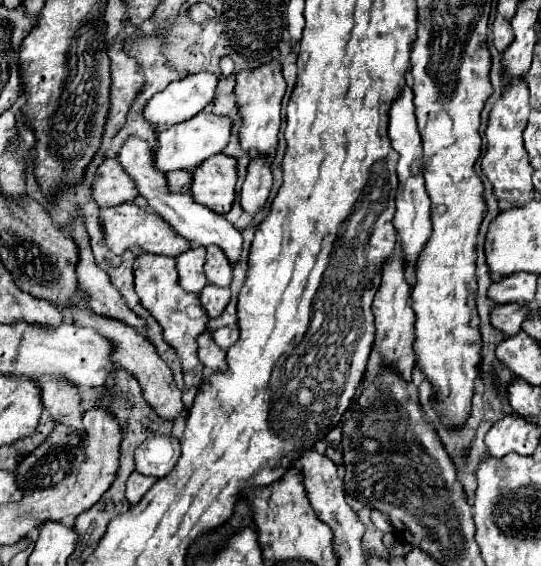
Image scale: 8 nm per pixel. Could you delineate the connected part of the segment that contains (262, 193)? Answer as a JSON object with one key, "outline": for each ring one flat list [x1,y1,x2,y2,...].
{"outline":[[253,159,247,169,247,179,241,191,241,207,249,215,263,211,265,201,271,191,271,169,269,159]]}

